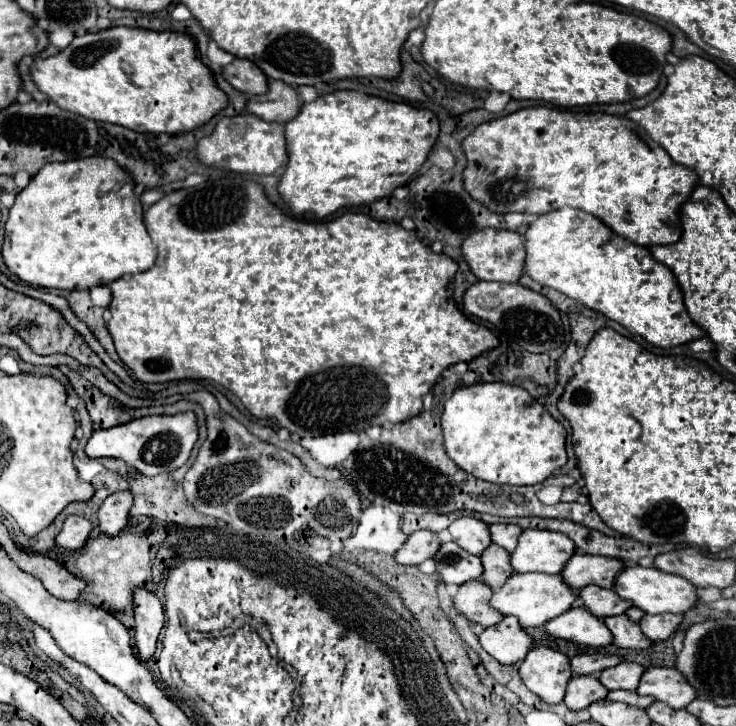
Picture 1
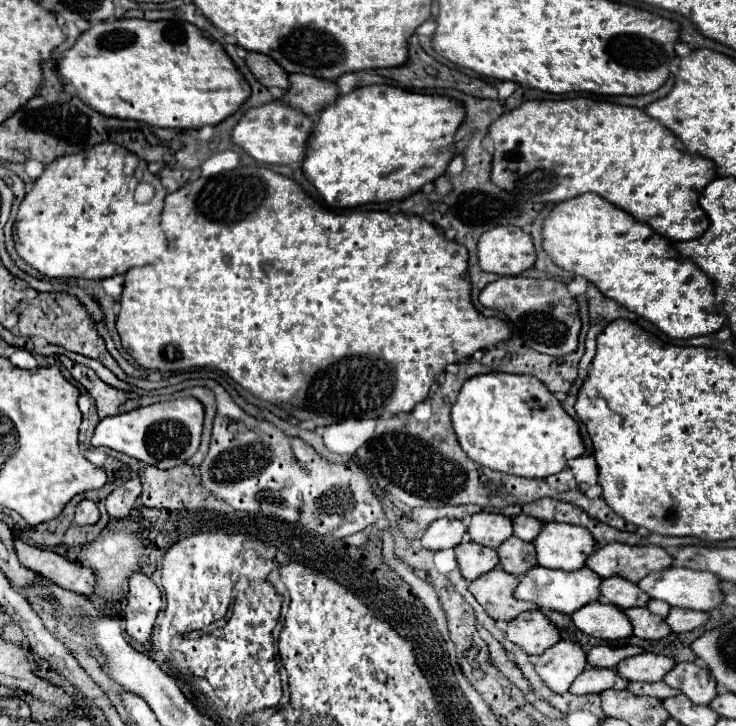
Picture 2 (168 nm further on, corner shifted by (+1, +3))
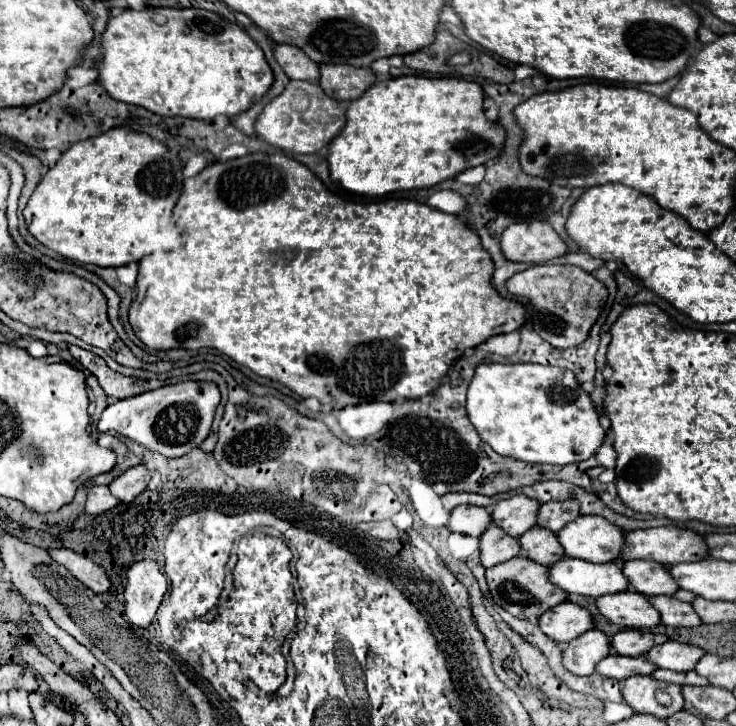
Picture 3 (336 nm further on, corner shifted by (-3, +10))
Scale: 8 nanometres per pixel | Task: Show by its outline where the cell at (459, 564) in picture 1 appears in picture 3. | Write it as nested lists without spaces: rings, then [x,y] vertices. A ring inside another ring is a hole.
[[[490,524],[490,528],[480,536],[480,552],[482,552],[482,566],[492,568],[500,562],[506,562],[514,556],[518,556],[522,550],[518,538],[508,536],[502,528],[496,524]]]

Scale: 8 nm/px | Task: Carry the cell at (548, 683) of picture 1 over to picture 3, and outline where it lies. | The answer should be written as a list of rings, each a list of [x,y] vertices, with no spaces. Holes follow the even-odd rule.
[[[590,630],[564,648],[564,668],[576,676],[590,676],[596,664],[610,654],[610,636],[600,630]]]

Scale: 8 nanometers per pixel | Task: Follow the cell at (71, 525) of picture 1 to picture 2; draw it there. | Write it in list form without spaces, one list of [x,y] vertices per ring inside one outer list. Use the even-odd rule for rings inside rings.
[[[82,499],[76,507],[76,517],[74,517],[74,523],[78,527],[84,527],[84,525],[94,525],[98,521],[98,507],[94,501],[88,501],[88,499]]]

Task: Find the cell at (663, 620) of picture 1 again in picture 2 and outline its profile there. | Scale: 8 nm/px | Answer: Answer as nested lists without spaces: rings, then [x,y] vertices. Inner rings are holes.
[[[672,607],[664,621],[672,629],[672,633],[684,633],[684,631],[692,631],[692,629],[700,627],[702,623],[706,623],[706,619],[708,619],[708,613],[704,613],[704,611]]]

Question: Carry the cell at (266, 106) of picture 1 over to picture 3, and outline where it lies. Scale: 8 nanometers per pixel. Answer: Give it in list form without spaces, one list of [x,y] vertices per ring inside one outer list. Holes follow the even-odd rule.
[[[330,64],[320,66],[320,84],[326,94],[338,100],[354,100],[360,98],[372,84],[376,82],[376,74],[370,68],[356,68],[348,64]]]

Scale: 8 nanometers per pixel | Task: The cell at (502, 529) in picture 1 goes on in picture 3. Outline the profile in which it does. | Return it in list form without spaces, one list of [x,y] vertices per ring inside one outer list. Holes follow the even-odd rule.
[[[574,500],[546,502],[538,510],[538,526],[558,532],[558,530],[562,530],[562,526],[576,520],[578,516],[580,516],[580,504]]]

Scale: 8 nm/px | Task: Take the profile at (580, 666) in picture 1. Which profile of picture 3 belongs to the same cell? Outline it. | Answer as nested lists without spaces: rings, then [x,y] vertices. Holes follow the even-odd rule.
[[[622,630],[612,638],[612,650],[622,656],[640,656],[652,646],[664,644],[666,634],[652,634],[648,630]]]

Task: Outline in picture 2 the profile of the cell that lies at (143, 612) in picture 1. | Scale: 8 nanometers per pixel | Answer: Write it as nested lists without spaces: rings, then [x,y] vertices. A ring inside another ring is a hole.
[[[134,573],[130,577],[130,593],[126,605],[126,633],[138,641],[146,643],[152,635],[156,615],[162,607],[162,595],[150,577]]]

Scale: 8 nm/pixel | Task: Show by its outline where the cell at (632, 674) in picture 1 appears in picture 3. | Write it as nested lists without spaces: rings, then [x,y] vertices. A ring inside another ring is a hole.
[[[668,640],[668,642],[664,642],[660,646],[654,646],[652,650],[648,650],[646,658],[650,662],[654,662],[658,668],[686,672],[686,670],[694,670],[694,666],[698,664],[698,660],[704,654],[706,652],[700,646],[692,646],[692,644],[682,644],[682,642],[676,642],[676,640]]]

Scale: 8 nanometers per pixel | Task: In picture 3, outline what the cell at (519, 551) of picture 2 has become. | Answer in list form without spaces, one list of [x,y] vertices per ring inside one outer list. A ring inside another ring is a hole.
[[[534,526],[532,530],[524,532],[520,538],[522,554],[532,558],[534,562],[542,562],[544,566],[552,566],[564,556],[564,548],[560,546],[556,532]]]

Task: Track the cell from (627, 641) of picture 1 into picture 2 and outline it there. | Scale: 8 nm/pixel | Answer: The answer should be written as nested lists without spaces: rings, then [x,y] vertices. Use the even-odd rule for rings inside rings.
[[[644,607],[624,609],[624,615],[632,623],[632,635],[634,637],[640,637],[640,639],[664,639],[666,635],[670,635],[670,629],[664,623],[664,619],[648,613],[648,609],[644,609]]]

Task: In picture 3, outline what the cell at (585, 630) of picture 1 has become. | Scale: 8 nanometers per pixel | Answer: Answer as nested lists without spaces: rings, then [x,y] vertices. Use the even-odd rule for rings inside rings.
[[[632,590],[600,596],[598,610],[612,624],[620,624],[626,628],[648,630],[660,624],[660,612],[650,604],[650,598]]]

